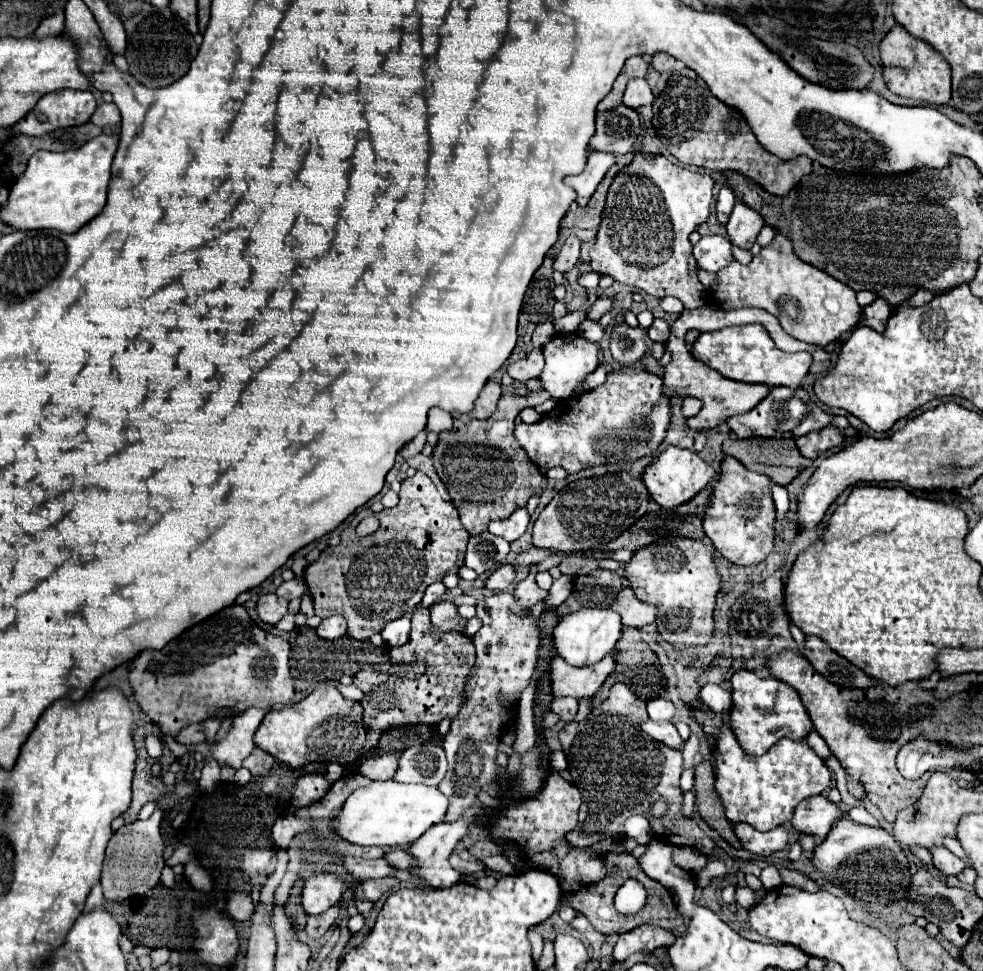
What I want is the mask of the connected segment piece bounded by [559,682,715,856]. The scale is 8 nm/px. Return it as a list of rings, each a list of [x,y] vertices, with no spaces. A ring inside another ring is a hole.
[[[617,682],[611,688],[609,698],[599,708],[595,708],[583,722],[569,722],[559,732],[559,740],[569,760],[569,772],[575,778],[575,786],[581,790],[581,796],[583,796],[583,804],[579,810],[579,824],[575,826],[575,830],[567,834],[567,842],[579,848],[587,848],[603,840],[601,836],[613,836],[615,840],[621,840],[625,836],[623,824],[627,820],[623,816],[641,814],[649,820],[651,832],[659,840],[667,840],[669,844],[675,844],[675,846],[695,848],[703,856],[713,854],[713,848],[715,848],[713,840],[709,840],[703,834],[703,830],[695,824],[695,820],[683,818],[681,814],[681,804],[683,804],[683,794],[679,788],[679,776],[681,776],[681,764],[683,764],[681,752],[641,732],[641,706],[645,706],[645,702],[637,698],[623,682]]]

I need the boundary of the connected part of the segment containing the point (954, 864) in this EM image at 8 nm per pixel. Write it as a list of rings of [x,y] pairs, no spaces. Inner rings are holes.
[[[933,846],[929,848],[929,852],[933,856],[933,866],[945,876],[955,876],[965,868],[965,862],[959,860],[955,854],[951,854],[945,846]]]

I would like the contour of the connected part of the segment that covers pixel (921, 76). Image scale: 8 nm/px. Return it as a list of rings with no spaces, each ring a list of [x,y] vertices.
[[[893,26],[889,34],[879,44],[883,80],[887,88],[903,98],[921,100],[929,104],[949,104],[951,100],[951,66],[949,62],[933,50],[929,44],[913,38],[903,26]]]

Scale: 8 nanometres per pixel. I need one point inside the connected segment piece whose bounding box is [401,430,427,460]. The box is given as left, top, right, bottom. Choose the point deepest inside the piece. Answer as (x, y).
(412, 448)

